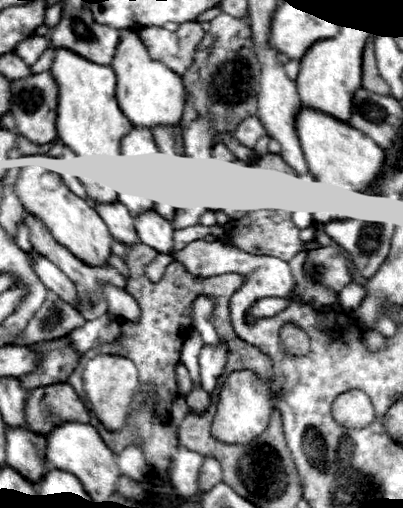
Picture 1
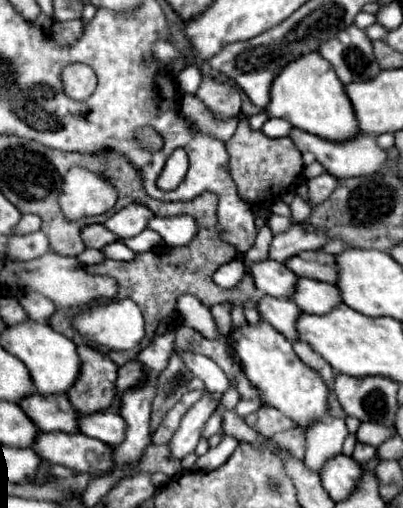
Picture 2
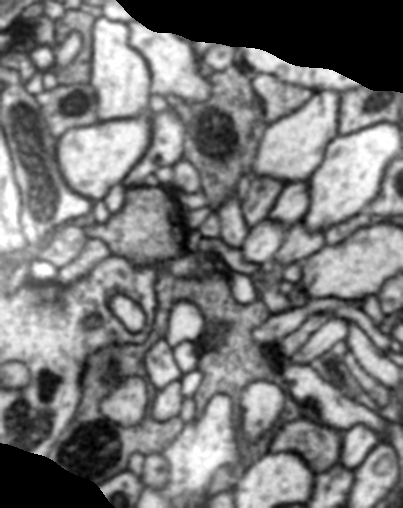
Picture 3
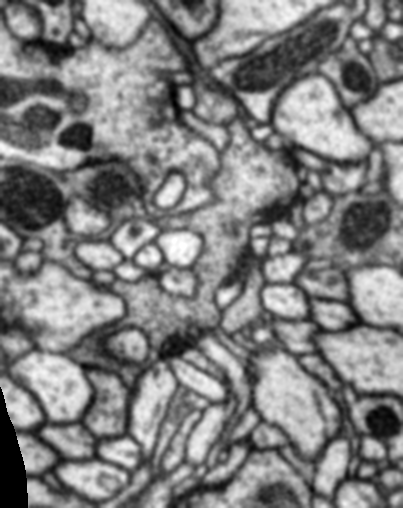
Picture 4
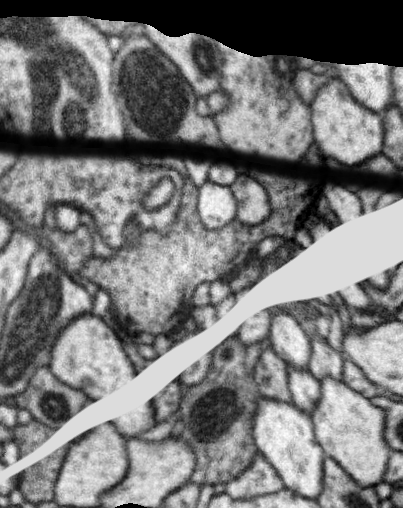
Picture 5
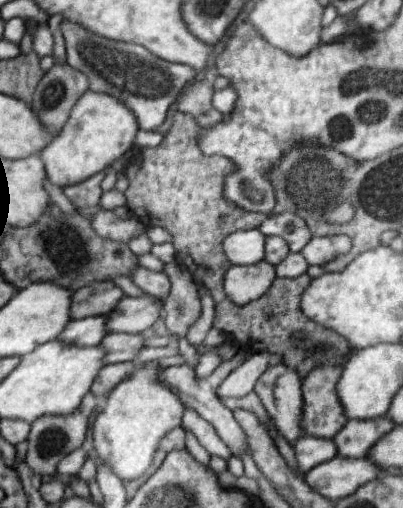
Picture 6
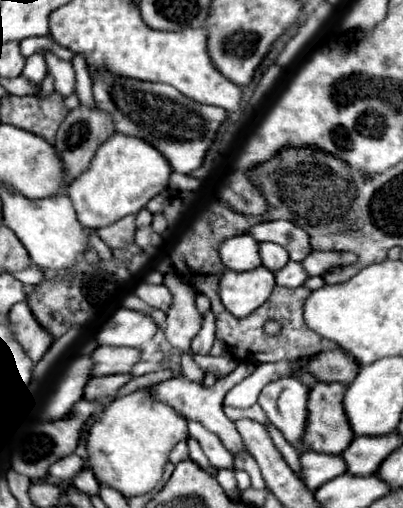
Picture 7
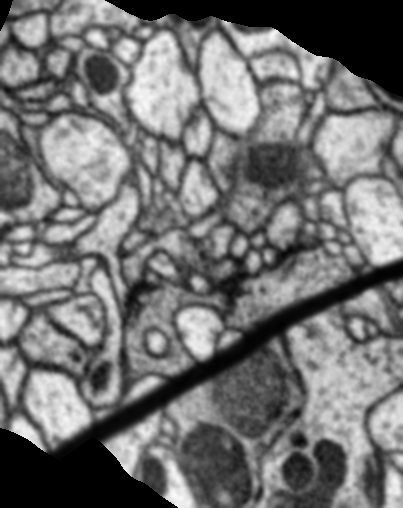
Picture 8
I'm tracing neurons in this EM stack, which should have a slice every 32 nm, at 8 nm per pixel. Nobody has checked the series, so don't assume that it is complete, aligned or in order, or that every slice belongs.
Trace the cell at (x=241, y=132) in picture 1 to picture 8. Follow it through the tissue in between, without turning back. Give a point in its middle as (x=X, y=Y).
(x=282, y=235)

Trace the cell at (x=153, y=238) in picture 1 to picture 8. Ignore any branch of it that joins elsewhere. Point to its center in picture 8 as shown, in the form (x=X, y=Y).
(x=196, y=193)

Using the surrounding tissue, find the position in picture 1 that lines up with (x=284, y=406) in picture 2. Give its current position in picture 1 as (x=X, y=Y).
(x=26, y=201)

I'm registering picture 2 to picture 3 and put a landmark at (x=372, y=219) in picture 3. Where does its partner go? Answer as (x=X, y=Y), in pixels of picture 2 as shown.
(x=330, y=380)

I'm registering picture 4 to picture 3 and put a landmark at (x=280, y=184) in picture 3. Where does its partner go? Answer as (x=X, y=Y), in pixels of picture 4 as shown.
(x=340, y=297)

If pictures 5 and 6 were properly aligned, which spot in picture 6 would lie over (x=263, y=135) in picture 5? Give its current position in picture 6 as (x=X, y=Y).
(x=369, y=296)

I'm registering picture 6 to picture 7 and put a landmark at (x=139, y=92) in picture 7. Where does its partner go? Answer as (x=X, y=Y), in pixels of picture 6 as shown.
(x=109, y=53)

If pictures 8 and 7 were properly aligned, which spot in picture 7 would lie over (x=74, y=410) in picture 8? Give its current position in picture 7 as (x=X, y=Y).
(x=371, y=384)

